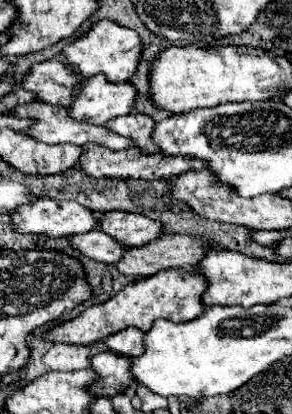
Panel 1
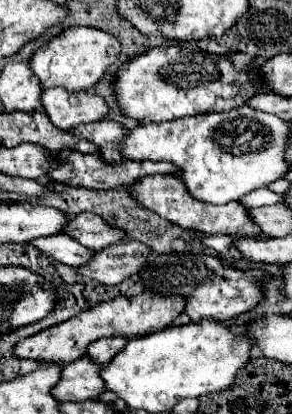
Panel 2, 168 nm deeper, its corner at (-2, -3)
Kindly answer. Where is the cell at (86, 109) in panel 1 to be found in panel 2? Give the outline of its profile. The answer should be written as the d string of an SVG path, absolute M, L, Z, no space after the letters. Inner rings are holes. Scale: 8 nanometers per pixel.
M54 87L44 89L42 95L42 107L52 125L60 129L70 129L80 123L94 123L106 117L108 107L102 97L92 93L70 93L66 89Z

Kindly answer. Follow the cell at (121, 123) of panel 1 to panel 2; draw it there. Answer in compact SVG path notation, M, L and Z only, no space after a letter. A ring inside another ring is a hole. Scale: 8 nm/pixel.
M104 119L104 121L72 127L70 131L72 131L72 135L76 135L80 139L88 139L90 143L96 143L98 155L106 163L120 163L122 161L122 155L118 149L120 149L120 143L122 143L126 131L116 121Z

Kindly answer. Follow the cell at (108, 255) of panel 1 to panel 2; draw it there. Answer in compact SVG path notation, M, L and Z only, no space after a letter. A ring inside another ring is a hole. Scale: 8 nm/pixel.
M64 233L48 235L44 239L34 239L30 245L34 245L42 255L52 257L64 265L70 265L70 267L80 267L80 265L88 263L94 253Z

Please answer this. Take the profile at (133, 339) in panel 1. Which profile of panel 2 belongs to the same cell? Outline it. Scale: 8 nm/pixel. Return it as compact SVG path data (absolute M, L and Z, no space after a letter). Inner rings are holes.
M110 337L110 339L100 339L96 343L90 343L88 345L88 357L98 363L98 365L108 365L114 355L124 347L126 339L124 337Z

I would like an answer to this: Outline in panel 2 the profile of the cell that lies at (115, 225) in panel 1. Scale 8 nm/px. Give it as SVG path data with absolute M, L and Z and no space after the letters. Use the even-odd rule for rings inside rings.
M92 213L74 215L72 219L68 219L68 227L64 227L62 233L76 239L80 245L84 245L92 251L100 251L100 249L124 239L122 231L108 227L104 223L104 219L100 219L98 215L92 215Z

